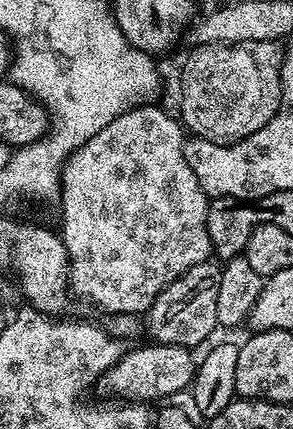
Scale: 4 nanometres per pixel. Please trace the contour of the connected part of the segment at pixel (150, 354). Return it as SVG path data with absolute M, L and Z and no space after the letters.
M149 343L150 345L142 345L139 349L123 352L122 358L110 368L106 374L103 374L100 389L107 393L107 398L121 399L126 403L151 403L157 397L170 397L173 393L189 390L194 383L194 371L196 368L196 357L191 350L186 349L182 345L159 345L157 343Z

